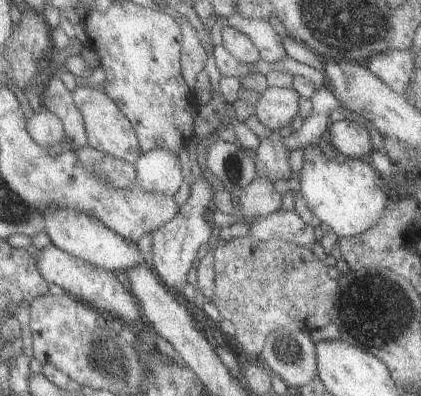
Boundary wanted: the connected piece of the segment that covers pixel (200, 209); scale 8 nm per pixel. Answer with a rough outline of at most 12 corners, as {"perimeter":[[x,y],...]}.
{"perimeter":[[208,175],[190,183],[174,217],[148,231],[148,255],[166,287],[184,275],[212,223]]}

